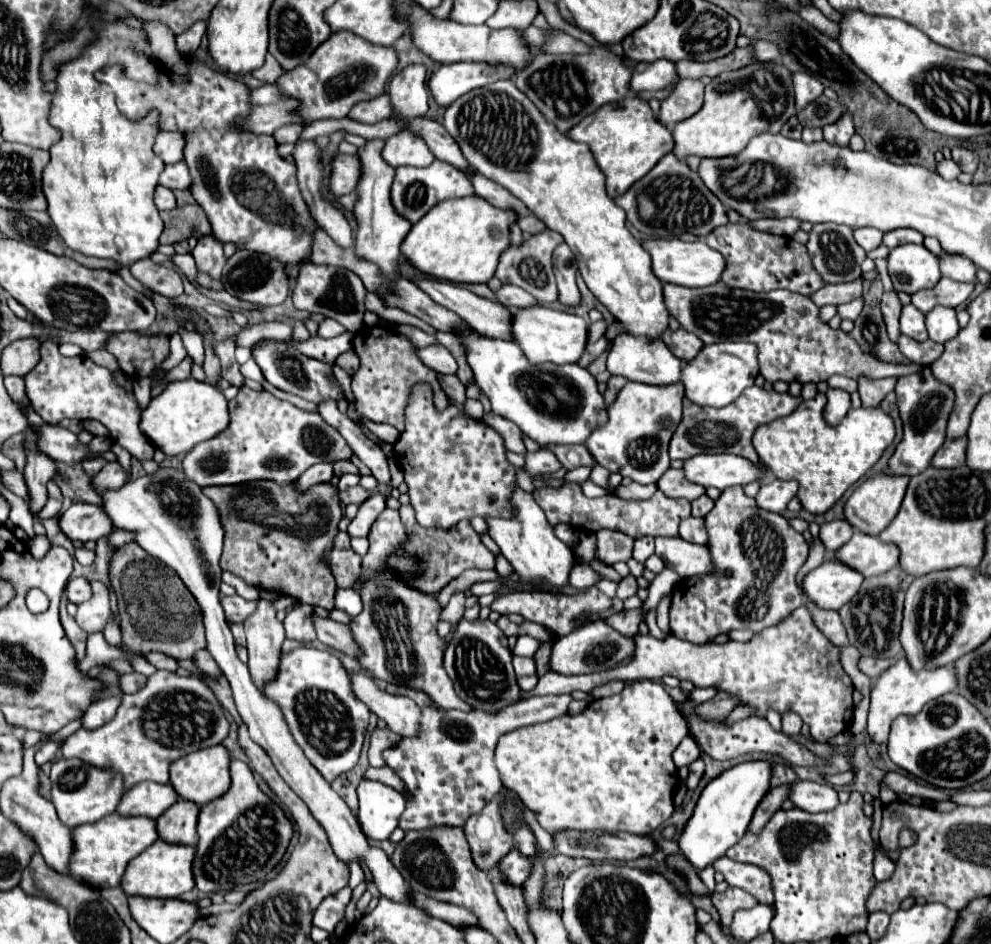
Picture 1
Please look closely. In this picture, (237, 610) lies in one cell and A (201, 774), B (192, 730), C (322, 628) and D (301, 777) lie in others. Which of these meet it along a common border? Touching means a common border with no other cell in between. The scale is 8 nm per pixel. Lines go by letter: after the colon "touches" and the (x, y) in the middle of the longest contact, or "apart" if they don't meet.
A: apart
B: apart
C: apart
D: touches (223, 612)

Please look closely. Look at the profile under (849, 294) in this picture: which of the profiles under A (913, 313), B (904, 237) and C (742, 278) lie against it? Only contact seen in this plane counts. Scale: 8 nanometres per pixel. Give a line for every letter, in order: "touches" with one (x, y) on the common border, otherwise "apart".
A: apart
B: apart
C: touches (815, 291)

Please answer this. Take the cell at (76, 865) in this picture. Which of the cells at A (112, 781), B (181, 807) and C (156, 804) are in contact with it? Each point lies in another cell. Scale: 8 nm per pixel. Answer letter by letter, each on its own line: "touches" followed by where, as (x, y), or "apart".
A: touches (94, 821)
B: touches (156, 828)
C: touches (134, 815)

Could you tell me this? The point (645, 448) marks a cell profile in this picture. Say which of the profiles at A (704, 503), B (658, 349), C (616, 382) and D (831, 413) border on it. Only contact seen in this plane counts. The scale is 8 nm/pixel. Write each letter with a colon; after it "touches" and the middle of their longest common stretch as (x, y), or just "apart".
A: apart
B: touches (654, 385)
C: touches (617, 393)
D: apart

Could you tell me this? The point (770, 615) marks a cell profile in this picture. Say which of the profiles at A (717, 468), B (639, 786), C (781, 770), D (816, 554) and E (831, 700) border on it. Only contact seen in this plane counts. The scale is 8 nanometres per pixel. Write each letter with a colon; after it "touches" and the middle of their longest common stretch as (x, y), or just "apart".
A: touches (732, 485)
B: apart
C: apart
D: touches (800, 569)
E: touches (689, 641)

